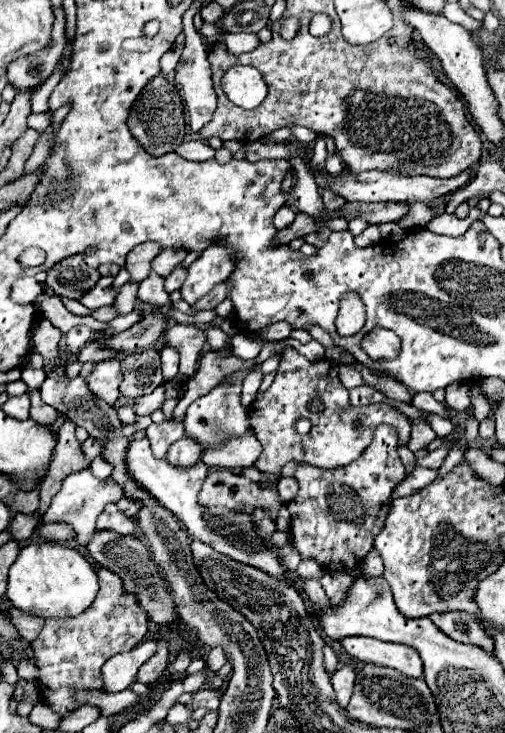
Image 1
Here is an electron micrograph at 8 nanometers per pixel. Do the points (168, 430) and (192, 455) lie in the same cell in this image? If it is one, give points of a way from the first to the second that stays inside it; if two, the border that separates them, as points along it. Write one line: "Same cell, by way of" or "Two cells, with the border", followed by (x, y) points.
Two cells, with the border (166, 458), (168, 450), (171, 448), (171, 445), (186, 434)

